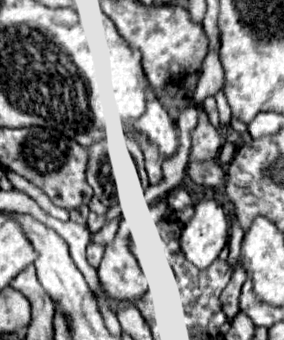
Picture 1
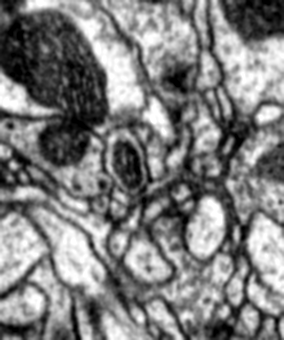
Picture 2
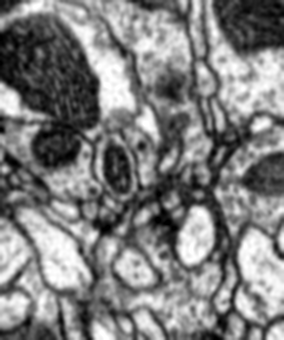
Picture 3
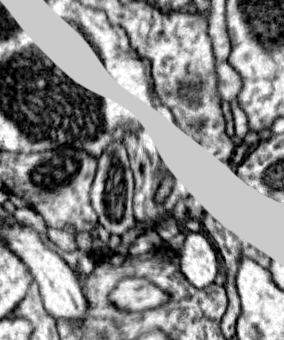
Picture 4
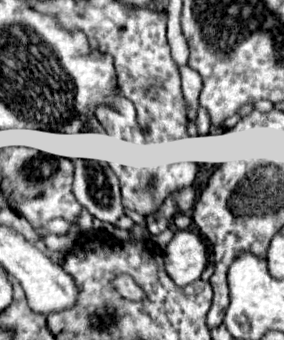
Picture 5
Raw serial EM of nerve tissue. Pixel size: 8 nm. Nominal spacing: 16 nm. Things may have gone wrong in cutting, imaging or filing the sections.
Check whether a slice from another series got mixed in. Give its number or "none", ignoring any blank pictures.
none

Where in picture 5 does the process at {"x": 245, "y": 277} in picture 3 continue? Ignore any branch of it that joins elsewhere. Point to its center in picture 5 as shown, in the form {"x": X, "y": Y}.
{"x": 258, "y": 305}

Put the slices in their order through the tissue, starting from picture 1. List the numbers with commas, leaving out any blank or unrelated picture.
1, 2, 3, 4, 5

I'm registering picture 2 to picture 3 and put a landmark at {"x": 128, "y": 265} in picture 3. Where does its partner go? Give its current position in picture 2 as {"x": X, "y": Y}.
{"x": 140, "y": 258}

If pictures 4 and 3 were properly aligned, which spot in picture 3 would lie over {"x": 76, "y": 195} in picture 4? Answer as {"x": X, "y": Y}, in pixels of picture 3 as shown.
{"x": 78, "y": 169}

